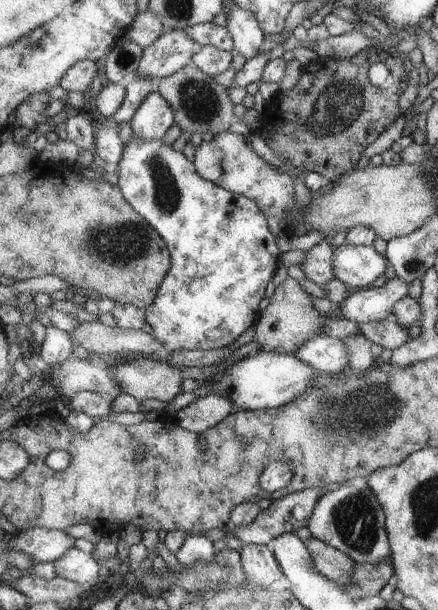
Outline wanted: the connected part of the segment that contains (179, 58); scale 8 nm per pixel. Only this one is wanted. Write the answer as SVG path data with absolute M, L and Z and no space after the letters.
M185 31L162 33L146 48L138 70L131 76L142 78L164 78L188 65L202 46L192 40Z

